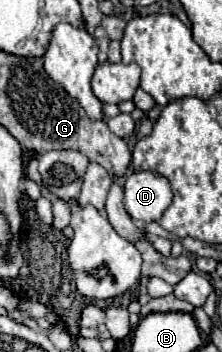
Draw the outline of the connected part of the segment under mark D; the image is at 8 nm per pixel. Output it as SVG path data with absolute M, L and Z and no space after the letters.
M152 171L132 173L124 183L124 207L134 221L158 221L172 203L170 183Z

